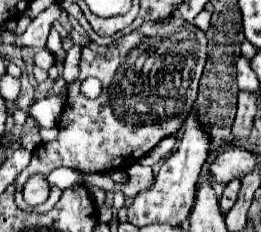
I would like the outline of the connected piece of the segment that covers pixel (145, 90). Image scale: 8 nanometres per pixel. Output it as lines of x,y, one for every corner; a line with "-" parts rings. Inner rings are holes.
170,17
160,23
144,23
108,47
98,43
84,45
78,65
80,77
68,85
68,99
58,123
58,139
42,143
34,149
30,165
16,179
16,205
24,211
46,213
58,201
58,189
52,187
46,203
28,207
22,199
22,185
30,175
48,175
60,165
68,165
82,173
106,173
116,169
126,171
130,165
138,163
164,137
178,131
178,115
170,115
170,121
164,121
152,117
148,109
186,109
188,115
196,101
204,61
206,35
194,23
188,23
182,17
-
86,77
96,77
102,81
104,89
98,99
86,99
80,95
80,83
-
168,129
174,131
166,135

